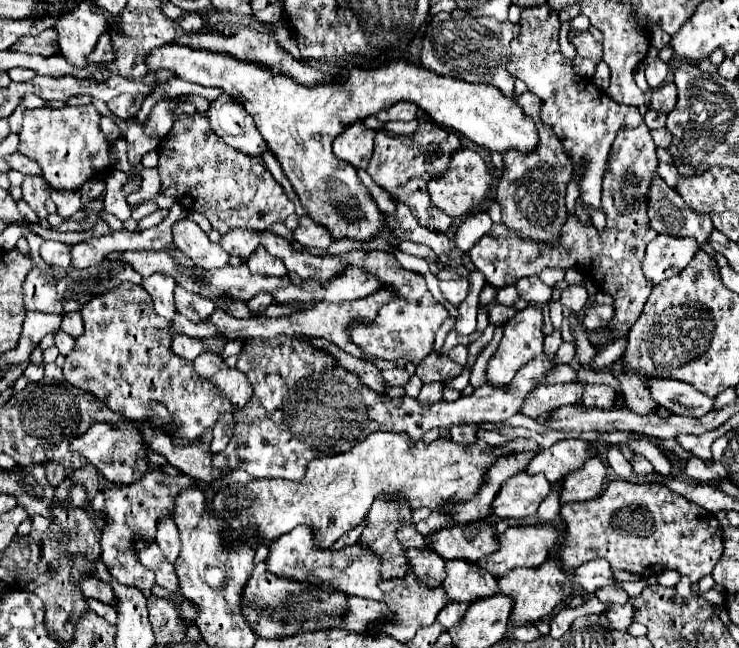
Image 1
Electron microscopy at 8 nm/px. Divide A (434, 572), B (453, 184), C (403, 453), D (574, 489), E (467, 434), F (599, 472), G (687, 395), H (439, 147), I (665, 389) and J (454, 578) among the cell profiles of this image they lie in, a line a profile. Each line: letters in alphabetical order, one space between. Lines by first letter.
A
B
C
D F
E
G I
H
J

